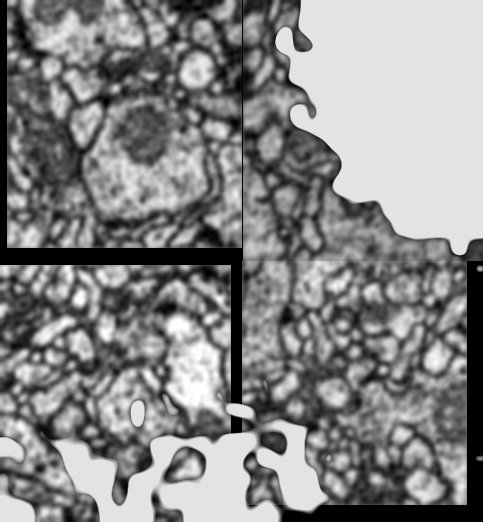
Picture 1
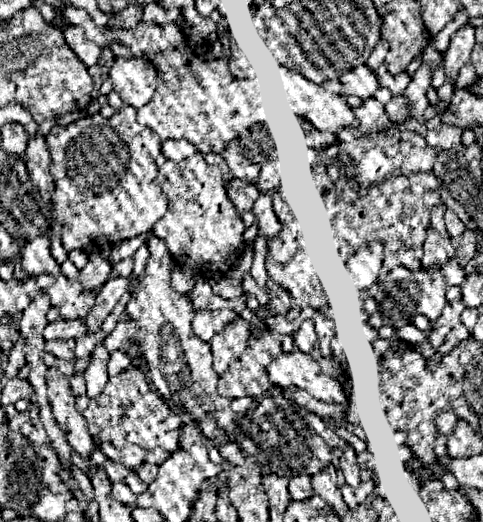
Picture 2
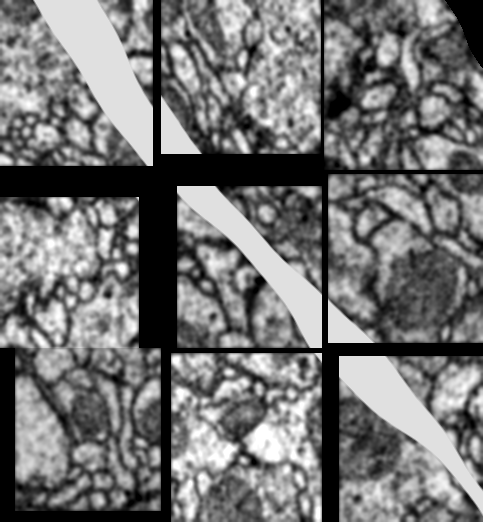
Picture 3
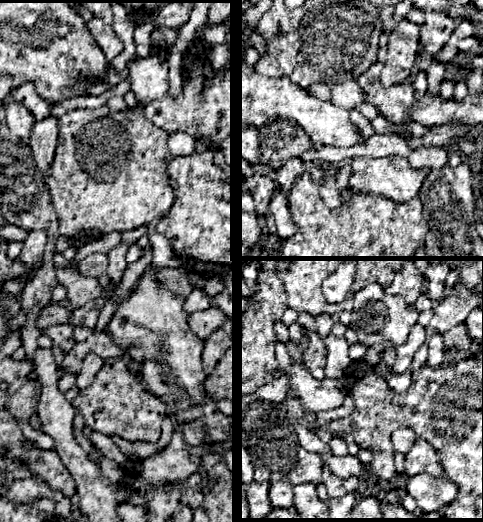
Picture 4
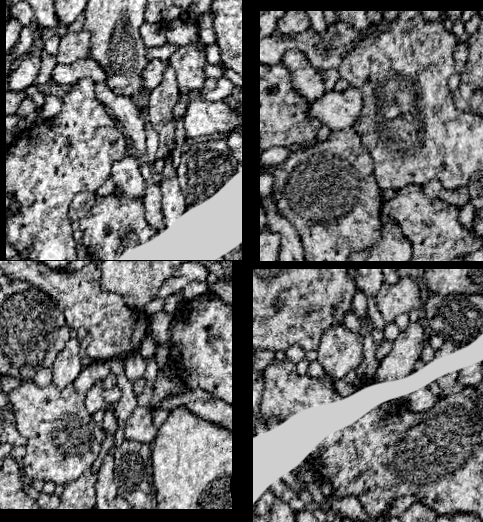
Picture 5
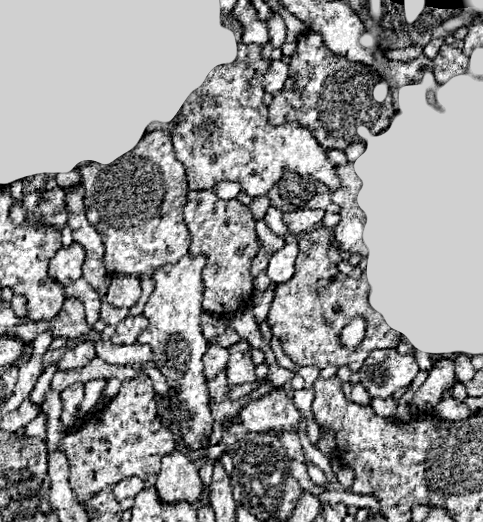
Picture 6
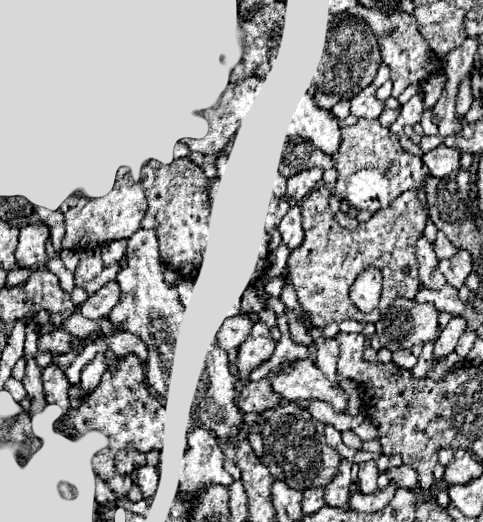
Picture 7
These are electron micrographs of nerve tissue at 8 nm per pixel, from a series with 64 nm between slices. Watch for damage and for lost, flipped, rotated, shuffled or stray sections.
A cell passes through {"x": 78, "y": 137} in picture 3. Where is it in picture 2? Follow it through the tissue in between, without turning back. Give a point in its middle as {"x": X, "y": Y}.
{"x": 326, "y": 485}

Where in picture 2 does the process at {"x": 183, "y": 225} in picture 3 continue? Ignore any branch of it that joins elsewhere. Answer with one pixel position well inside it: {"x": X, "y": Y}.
{"x": 293, "y": 369}

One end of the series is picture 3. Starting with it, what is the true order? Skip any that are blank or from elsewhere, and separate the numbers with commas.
3, 5, 6, 7, 2, 4, 1

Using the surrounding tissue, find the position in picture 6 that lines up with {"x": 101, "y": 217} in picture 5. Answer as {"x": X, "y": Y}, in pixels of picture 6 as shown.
{"x": 147, "y": 502}

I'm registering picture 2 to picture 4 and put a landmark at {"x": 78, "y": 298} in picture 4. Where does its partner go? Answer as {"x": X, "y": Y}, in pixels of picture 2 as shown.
{"x": 78, "y": 314}

